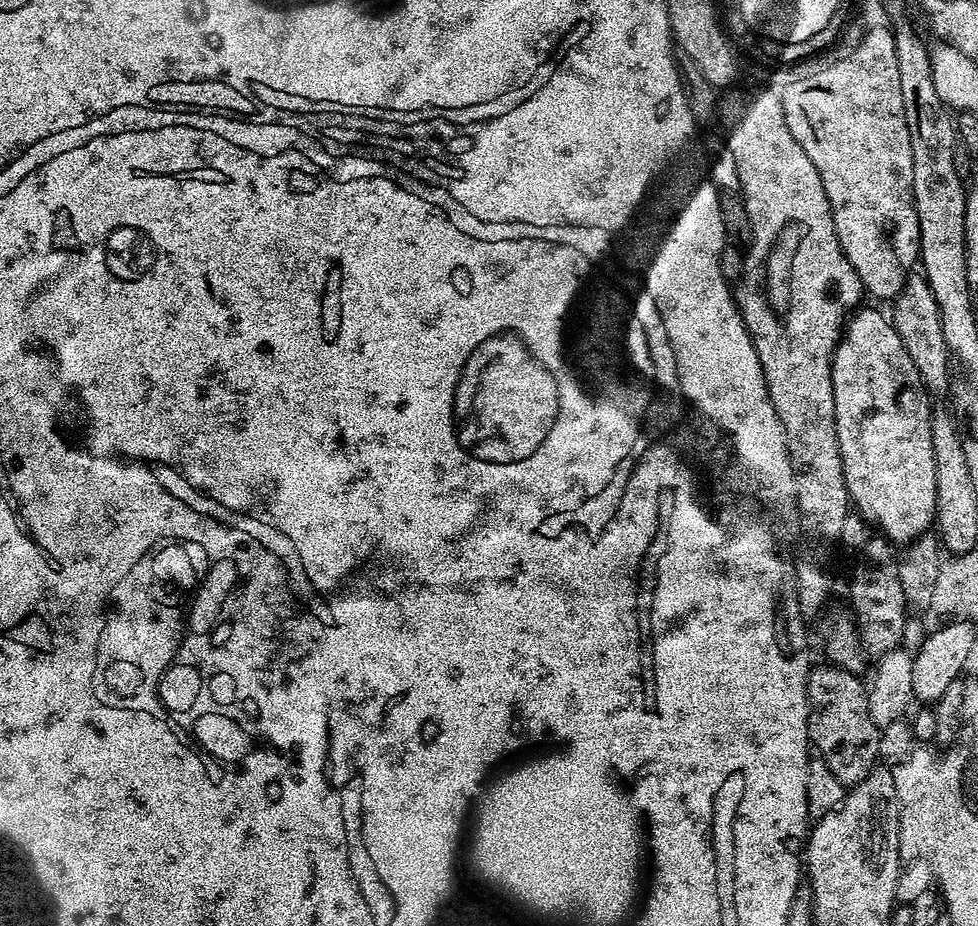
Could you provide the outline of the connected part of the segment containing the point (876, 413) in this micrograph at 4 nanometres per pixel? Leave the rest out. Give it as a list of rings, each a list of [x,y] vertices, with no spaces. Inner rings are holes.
[[[861,307],[847,321],[846,331],[841,335],[839,344],[836,345],[836,353],[832,356],[832,385],[834,386],[834,414],[836,415],[836,433],[838,434],[838,446],[842,458],[842,470],[848,498],[853,509],[856,508],[859,519],[865,525],[876,527],[875,531],[885,540],[891,540],[893,545],[911,545],[913,541],[925,535],[933,527],[936,518],[936,480],[935,480],[935,454],[931,442],[933,406],[928,405],[929,393],[926,391],[923,379],[920,377],[918,366],[914,358],[906,350],[902,338],[898,338],[898,330],[894,330],[891,319],[884,316],[876,308]]]

